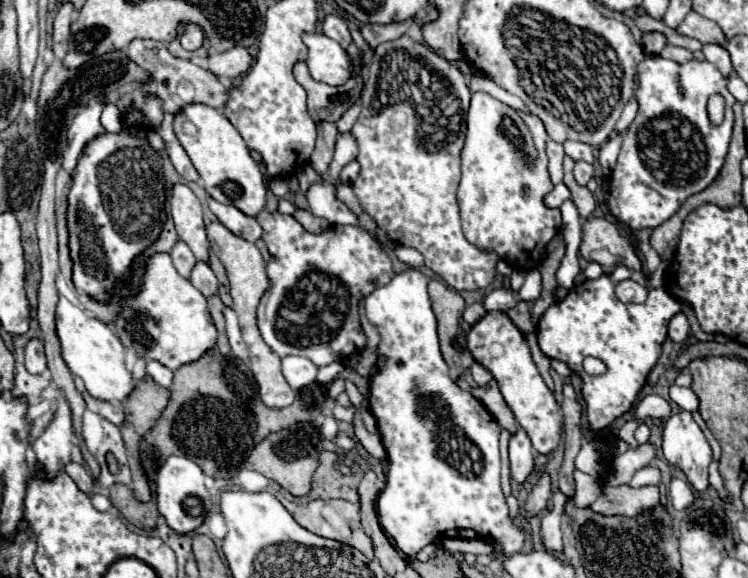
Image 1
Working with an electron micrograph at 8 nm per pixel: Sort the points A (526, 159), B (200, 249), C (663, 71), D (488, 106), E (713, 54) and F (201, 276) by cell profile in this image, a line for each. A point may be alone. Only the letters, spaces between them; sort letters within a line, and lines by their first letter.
A D
B
C
E
F

